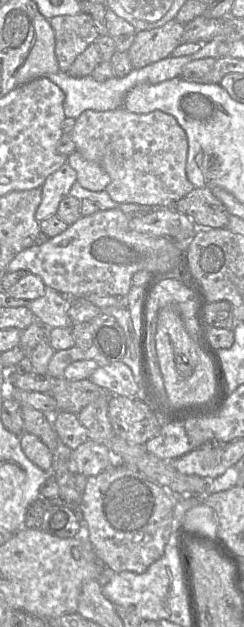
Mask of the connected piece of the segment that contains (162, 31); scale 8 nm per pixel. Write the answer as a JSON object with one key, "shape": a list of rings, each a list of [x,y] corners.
{"shape":[[[173,19],[161,27],[137,31],[127,51],[134,69],[143,68],[172,55],[181,43],[184,25]]]}

